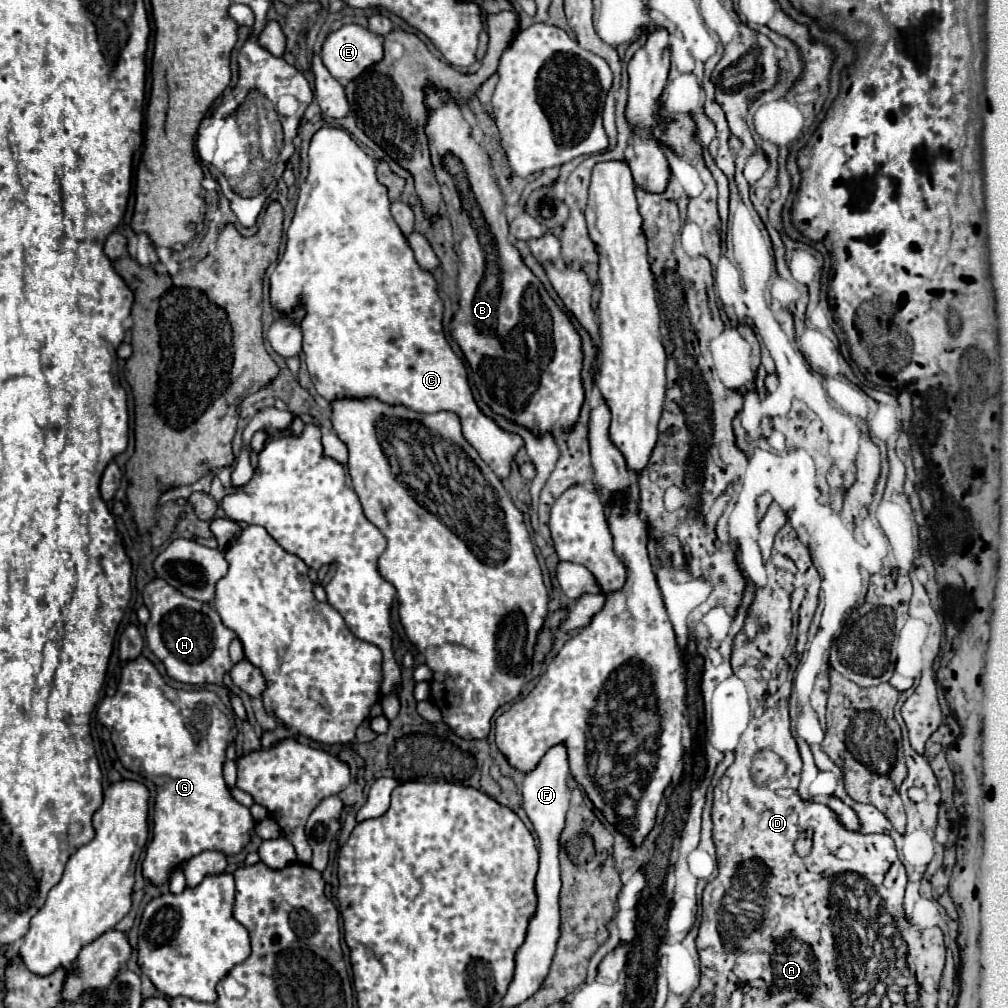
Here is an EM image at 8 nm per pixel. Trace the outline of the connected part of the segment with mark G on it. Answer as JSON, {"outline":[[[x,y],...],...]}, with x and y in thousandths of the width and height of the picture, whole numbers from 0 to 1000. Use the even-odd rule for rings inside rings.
{"outline":[[[140,650],[122,662],[118,684],[112,691],[104,691],[98,697],[96,713],[110,725],[110,733],[114,737],[114,745],[120,757],[128,765],[138,765],[144,773],[156,779],[152,834],[148,836],[146,850],[142,854],[142,868],[150,876],[160,878],[168,870],[168,866],[178,860],[180,854],[186,854],[191,848],[197,848],[199,844],[215,842],[225,848],[231,848],[237,846],[247,836],[247,822],[251,820],[247,803],[229,791],[227,781],[221,775],[223,743],[227,737],[231,737],[229,707],[211,686],[176,686],[164,680],[158,666],[150,660],[148,654]]]}

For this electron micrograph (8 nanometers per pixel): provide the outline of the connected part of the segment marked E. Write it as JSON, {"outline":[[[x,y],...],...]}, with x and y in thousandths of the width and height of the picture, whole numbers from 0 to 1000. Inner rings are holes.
{"outline":[[[340,25],[330,31],[318,49],[320,64],[340,84],[380,59],[380,39],[358,25]]]}

